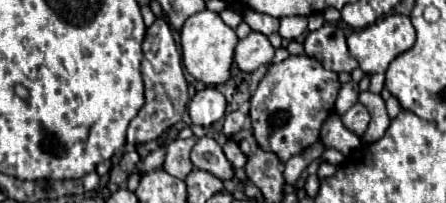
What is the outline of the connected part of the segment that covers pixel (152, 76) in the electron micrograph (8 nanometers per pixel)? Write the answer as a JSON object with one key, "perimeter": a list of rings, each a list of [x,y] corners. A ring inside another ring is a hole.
{"perimeter":[[[157,17],[151,27],[147,27],[145,39],[141,43],[143,49],[143,65],[141,65],[141,75],[145,83],[145,105],[137,113],[137,117],[129,125],[129,143],[141,145],[149,143],[157,137],[161,137],[171,125],[175,125],[187,107],[189,95],[187,95],[187,81],[183,77],[183,67],[181,67],[181,53],[177,49],[177,43],[173,39],[171,27],[163,17]]]}

